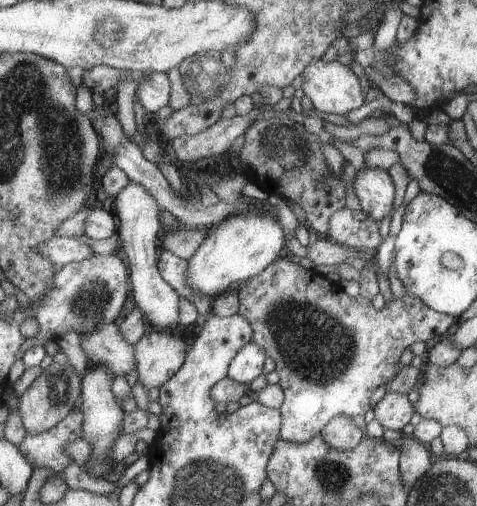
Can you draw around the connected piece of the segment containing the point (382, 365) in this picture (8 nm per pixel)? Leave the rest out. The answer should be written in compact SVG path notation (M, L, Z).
M280 258L258 277L242 283L238 291L238 314L250 321L254 328L252 342L266 349L280 375L279 384L286 398L280 408L283 417L280 440L297 444L308 443L321 435L335 417L364 416L371 410L373 391L385 386L403 369L399 367L399 359L409 345L443 339L453 325L460 323L460 319L434 311L407 293L401 299L386 303L383 309L375 309L369 299L362 295L349 297L339 284L286 258Z

